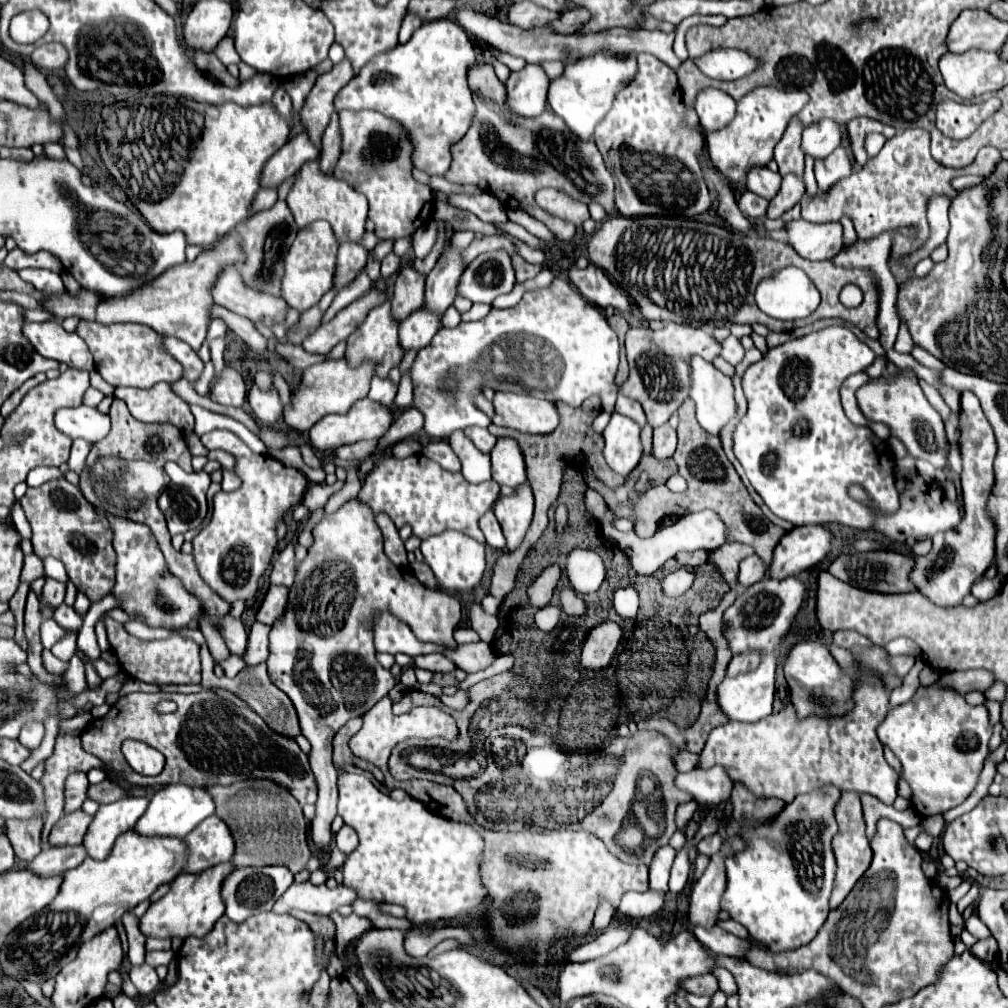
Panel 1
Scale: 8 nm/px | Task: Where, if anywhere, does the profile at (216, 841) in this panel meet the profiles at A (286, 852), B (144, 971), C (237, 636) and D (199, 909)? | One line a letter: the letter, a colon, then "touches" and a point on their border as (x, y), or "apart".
A: touches (231, 833)
B: apart
C: apart
D: touches (207, 868)

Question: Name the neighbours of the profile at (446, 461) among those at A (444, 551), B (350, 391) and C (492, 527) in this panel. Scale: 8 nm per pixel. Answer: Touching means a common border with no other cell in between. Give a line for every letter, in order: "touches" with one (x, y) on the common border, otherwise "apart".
A: apart
B: apart
C: apart

